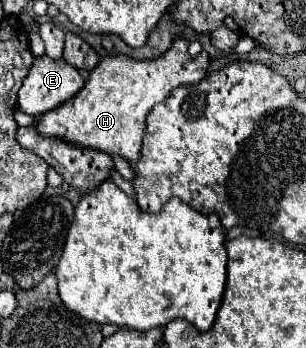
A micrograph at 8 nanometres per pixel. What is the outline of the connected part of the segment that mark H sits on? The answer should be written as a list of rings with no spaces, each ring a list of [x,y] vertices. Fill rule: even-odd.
[[[175,36],[171,48],[159,58],[133,60],[125,54],[107,54],[89,74],[89,80],[71,100],[59,104],[41,116],[37,130],[45,136],[59,136],[67,142],[119,154],[131,162],[139,160],[141,140],[145,136],[145,120],[151,108],[163,102],[169,92],[183,84],[195,84],[207,76],[211,58],[203,50],[191,58],[187,52],[189,42]]]

